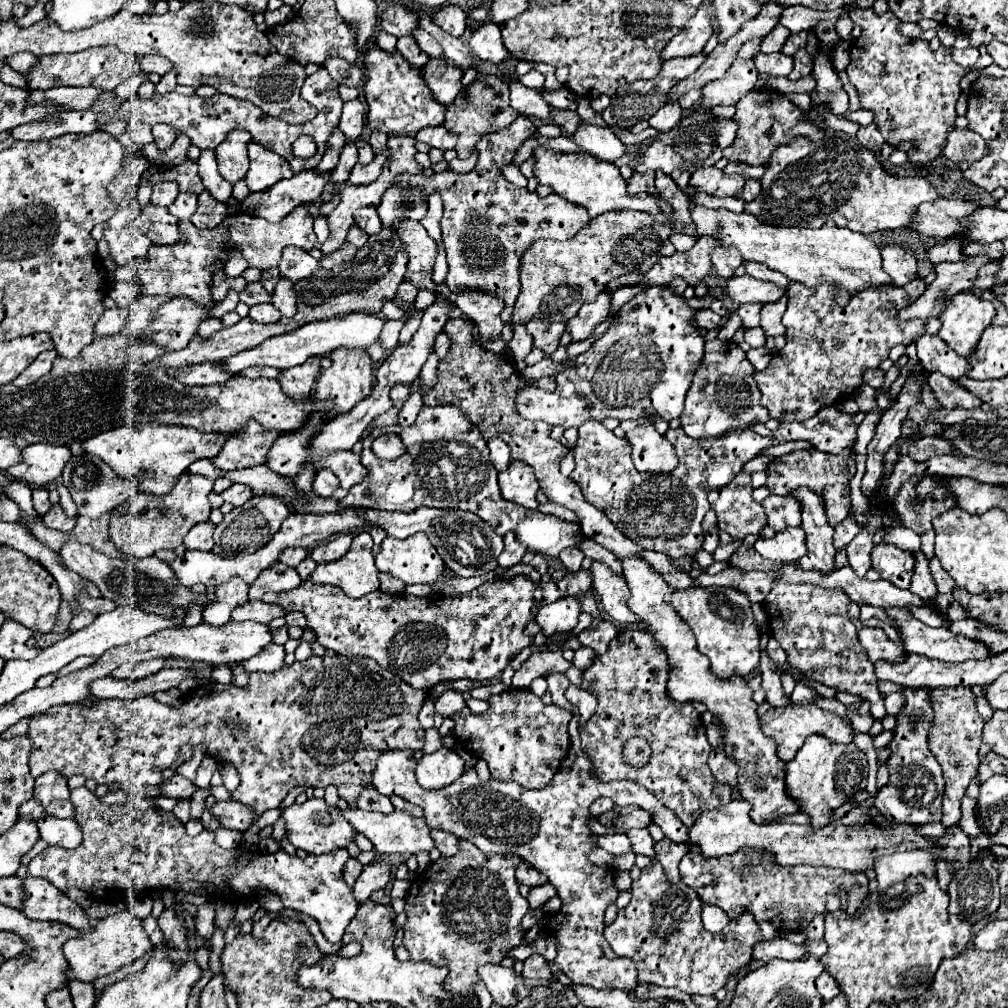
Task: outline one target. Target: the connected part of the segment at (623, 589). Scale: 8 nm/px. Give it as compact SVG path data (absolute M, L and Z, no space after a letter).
M594 562L590 572L592 572L592 588L596 590L604 606L604 612L612 620L616 620L616 624L638 622L636 616L632 616L632 612L628 612L628 606L626 606L630 592L628 592L624 576L614 574L606 564L600 564L600 562Z

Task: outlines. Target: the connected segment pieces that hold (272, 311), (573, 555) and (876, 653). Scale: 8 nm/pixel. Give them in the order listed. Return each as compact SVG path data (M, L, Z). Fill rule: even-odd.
M256 304L250 308L250 318L260 324L274 324L282 318L282 314L272 304Z
M566 548L564 552L560 552L560 560L562 560L562 564L570 572L578 572L580 570L580 564L584 560L584 554L578 548Z
M864 626L858 632L858 640L862 642L862 646L866 648L868 660L870 662L906 662L906 654L900 646L896 646L880 628L868 628Z

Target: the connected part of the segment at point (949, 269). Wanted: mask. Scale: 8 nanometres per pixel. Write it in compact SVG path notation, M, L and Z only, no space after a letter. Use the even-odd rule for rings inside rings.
M988 256L964 258L958 262L942 262L936 266L936 280L926 288L926 292L908 308L900 312L900 320L938 316L944 308L944 300L962 290L972 290L978 278L978 268L992 262Z

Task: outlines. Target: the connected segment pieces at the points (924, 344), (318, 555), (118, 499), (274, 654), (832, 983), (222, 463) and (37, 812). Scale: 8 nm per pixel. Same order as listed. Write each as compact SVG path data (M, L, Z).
M924 334L916 343L917 356L927 372L932 372L928 370L934 366L934 372L942 372L952 380L966 374L968 360L952 352L952 348L948 348L940 336Z
M338 536L336 540L328 542L328 544L320 544L320 548L312 550L312 560L316 564L326 564L326 562L334 562L340 560L348 548L352 544L352 536Z
M82 454L82 456L72 456L72 460L66 464L62 472L62 484L68 488L70 496L74 498L78 506L78 516L88 516L88 518L100 518L106 512L112 512L116 506L132 500L138 492L138 482L136 480L124 480L114 470L104 464L98 456L92 454Z
M268 644L266 648L262 648L260 654L240 662L240 668L244 672L276 672L282 668L284 664L284 648L276 646L276 644Z
M822 972L822 974L818 976L818 980L816 980L816 988L818 988L818 992L822 994L822 998L824 998L826 1002L840 994L840 986L838 986L838 982L836 982L828 972Z
M250 420L240 434L226 438L220 454L212 462L224 472L266 464L268 450L276 440L276 432L266 432L258 426L260 424Z
M30 798L28 802L24 802L20 808L18 808L20 816L32 816L32 820L40 820L40 816L44 816L44 806L40 804L40 800L36 798Z

